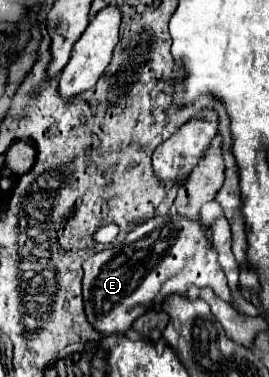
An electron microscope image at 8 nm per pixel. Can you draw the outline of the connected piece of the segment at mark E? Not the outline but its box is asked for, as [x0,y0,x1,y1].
[84,215,232,335]

